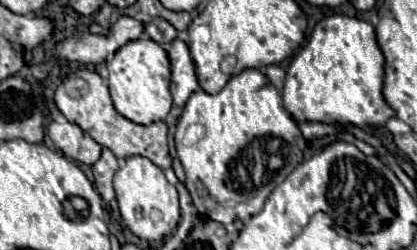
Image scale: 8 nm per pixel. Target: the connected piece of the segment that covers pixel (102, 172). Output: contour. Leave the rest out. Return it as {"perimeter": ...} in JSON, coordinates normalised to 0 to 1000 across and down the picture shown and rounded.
{"perimeter":[[[247,592],[242,632],[223,656],[223,704],[228,704],[228,752],[252,816],[261,816],[276,792],[271,704],[276,704],[281,672],[285,672],[285,656],[281,656],[281,632],[271,624],[271,608]]]}

